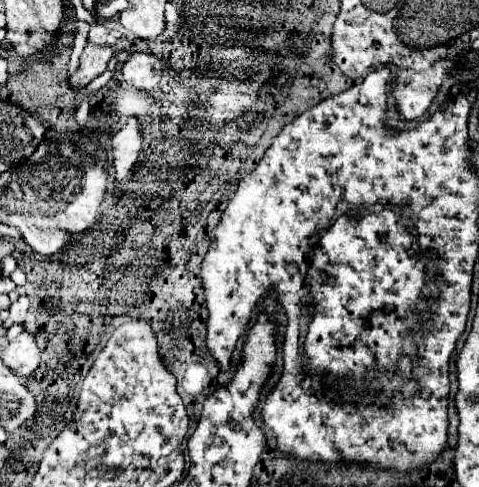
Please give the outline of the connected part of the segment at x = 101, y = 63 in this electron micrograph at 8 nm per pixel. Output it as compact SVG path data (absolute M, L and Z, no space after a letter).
M87 43L81 55L79 69L69 77L71 89L81 89L89 85L97 75L101 75L107 69L107 63L111 57L113 57L113 49L109 45Z

